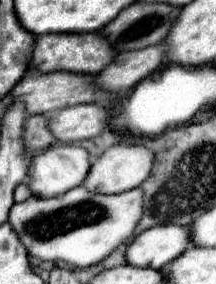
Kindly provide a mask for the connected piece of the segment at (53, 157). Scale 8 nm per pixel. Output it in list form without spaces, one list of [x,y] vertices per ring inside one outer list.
[[[54,144],[54,146],[42,150],[40,154],[32,156],[32,160],[28,160],[26,186],[30,188],[32,196],[36,196],[36,198],[58,196],[62,192],[68,192],[70,188],[80,186],[82,180],[86,178],[88,170],[90,170],[90,156],[84,148],[74,146],[74,144]]]

